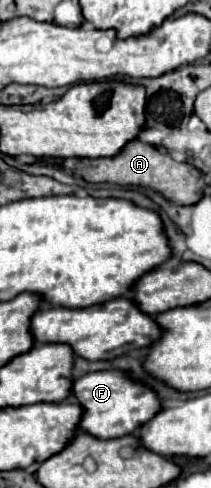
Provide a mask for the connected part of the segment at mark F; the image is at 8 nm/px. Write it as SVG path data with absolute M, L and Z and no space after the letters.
M122 371L86 373L74 381L72 393L82 407L78 429L88 431L98 439L114 439L134 433L134 427L138 427L138 423L146 423L146 419L150 419L150 415L154 415L160 407L160 401L152 389L128 379Z

